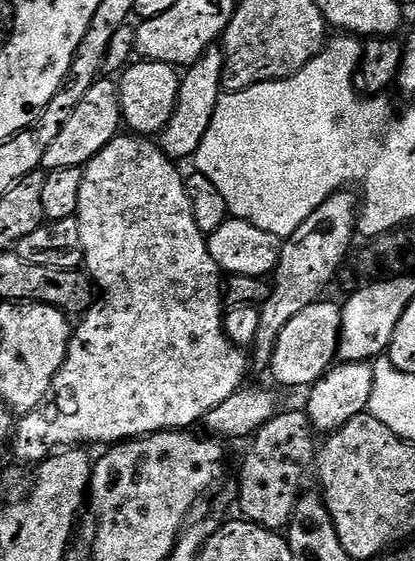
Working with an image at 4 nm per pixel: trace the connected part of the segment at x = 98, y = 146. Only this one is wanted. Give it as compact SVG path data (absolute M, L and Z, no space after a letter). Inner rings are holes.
M102 76L87 91L87 96L76 106L75 112L71 112L67 124L63 124L59 136L47 148L41 161L41 170L48 172L59 168L84 168L107 144L111 144L113 138L118 137L123 130L121 117L121 87L112 77Z

